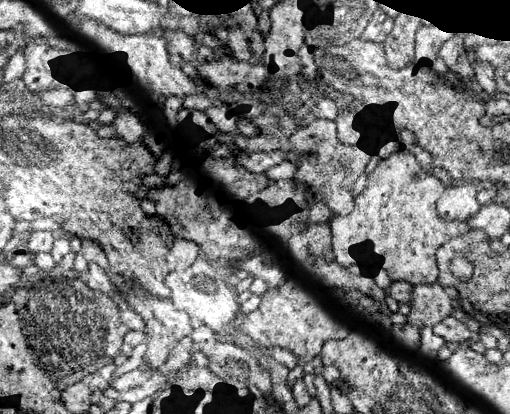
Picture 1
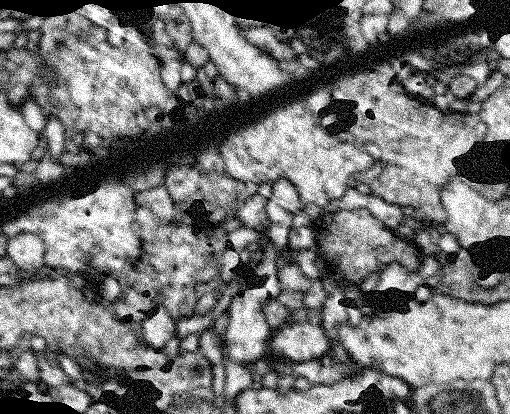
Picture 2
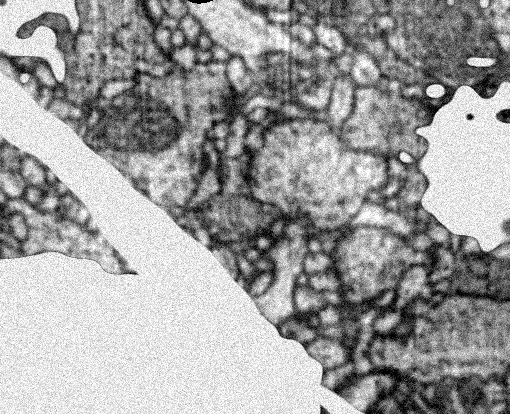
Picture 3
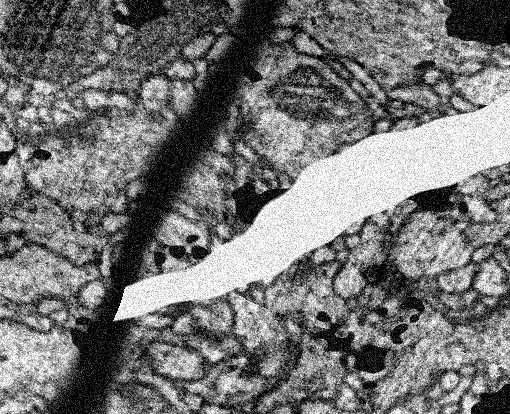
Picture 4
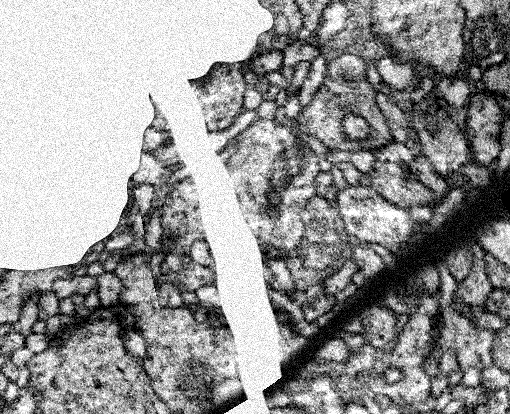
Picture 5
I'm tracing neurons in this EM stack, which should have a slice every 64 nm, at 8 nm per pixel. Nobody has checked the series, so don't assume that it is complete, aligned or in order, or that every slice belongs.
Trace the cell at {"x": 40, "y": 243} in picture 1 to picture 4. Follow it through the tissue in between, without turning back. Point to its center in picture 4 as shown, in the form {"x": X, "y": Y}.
{"x": 18, "y": 97}

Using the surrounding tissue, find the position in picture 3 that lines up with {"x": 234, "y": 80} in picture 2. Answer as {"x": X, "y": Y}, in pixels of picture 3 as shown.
{"x": 224, "y": 42}

